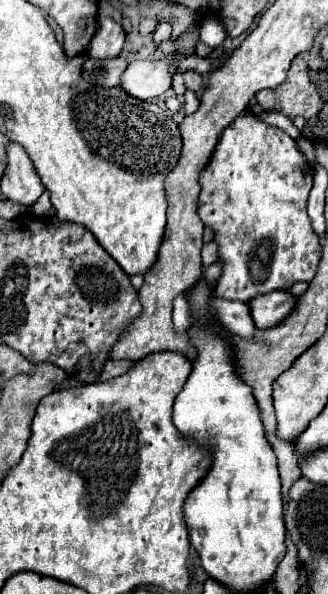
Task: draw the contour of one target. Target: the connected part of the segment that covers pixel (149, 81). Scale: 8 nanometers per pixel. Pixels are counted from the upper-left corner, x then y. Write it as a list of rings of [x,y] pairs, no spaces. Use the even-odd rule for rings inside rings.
[[[170,55],[164,59],[132,61],[122,73],[120,89],[142,101],[168,95],[172,83],[172,65],[176,65],[176,59],[176,55]]]

